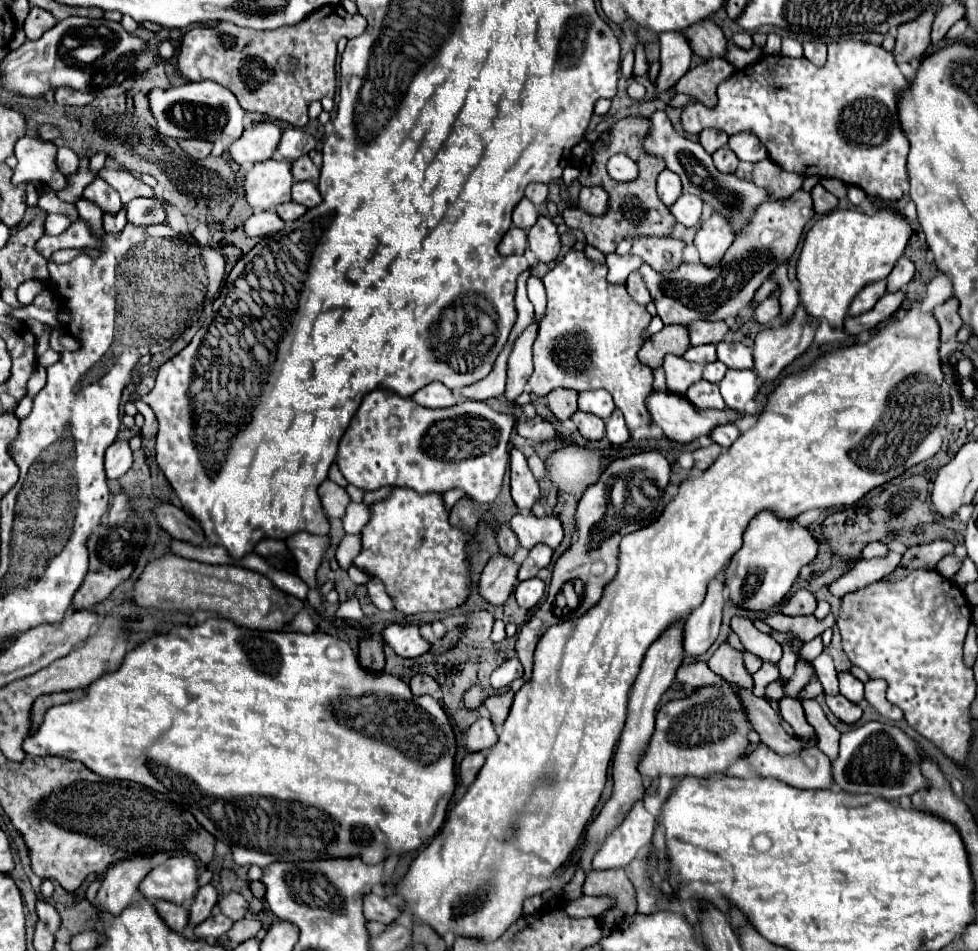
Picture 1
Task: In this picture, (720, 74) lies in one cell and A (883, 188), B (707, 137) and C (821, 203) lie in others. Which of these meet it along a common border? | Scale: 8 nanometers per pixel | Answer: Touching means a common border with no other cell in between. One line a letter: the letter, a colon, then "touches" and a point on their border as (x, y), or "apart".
A: touches (716, 92)
B: apart
C: apart

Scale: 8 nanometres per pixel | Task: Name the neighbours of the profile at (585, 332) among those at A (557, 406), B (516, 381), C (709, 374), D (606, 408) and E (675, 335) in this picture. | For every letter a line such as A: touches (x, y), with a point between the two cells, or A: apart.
A: touches (563, 387)
B: touches (531, 356)
C: apart
D: touches (604, 390)
E: touches (640, 360)

